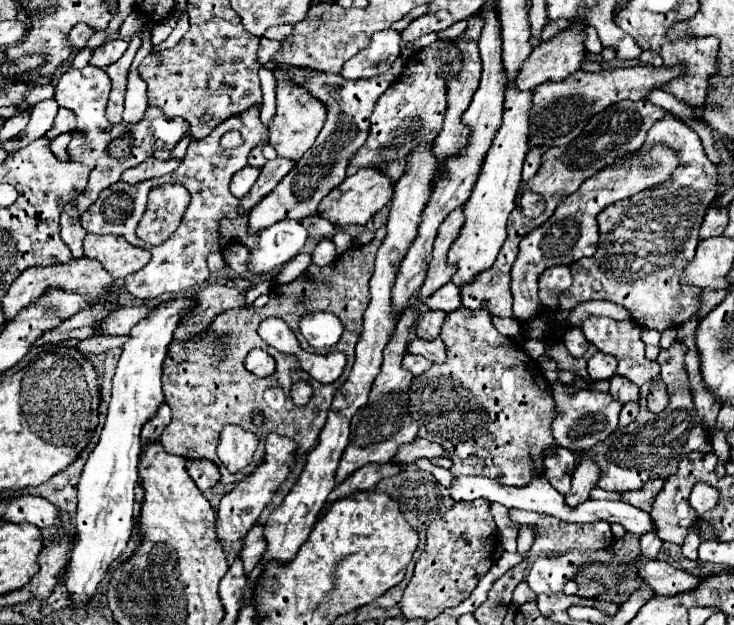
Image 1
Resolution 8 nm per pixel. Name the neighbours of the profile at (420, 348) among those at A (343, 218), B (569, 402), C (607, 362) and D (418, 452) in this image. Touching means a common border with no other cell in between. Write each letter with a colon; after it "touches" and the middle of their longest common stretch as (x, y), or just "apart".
A: apart
B: apart
C: apart
D: apart

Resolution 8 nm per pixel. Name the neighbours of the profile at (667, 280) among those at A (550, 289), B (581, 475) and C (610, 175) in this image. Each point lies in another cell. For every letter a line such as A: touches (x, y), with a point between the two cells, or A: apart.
A: touches (566, 288)
B: apart
C: touches (632, 196)

